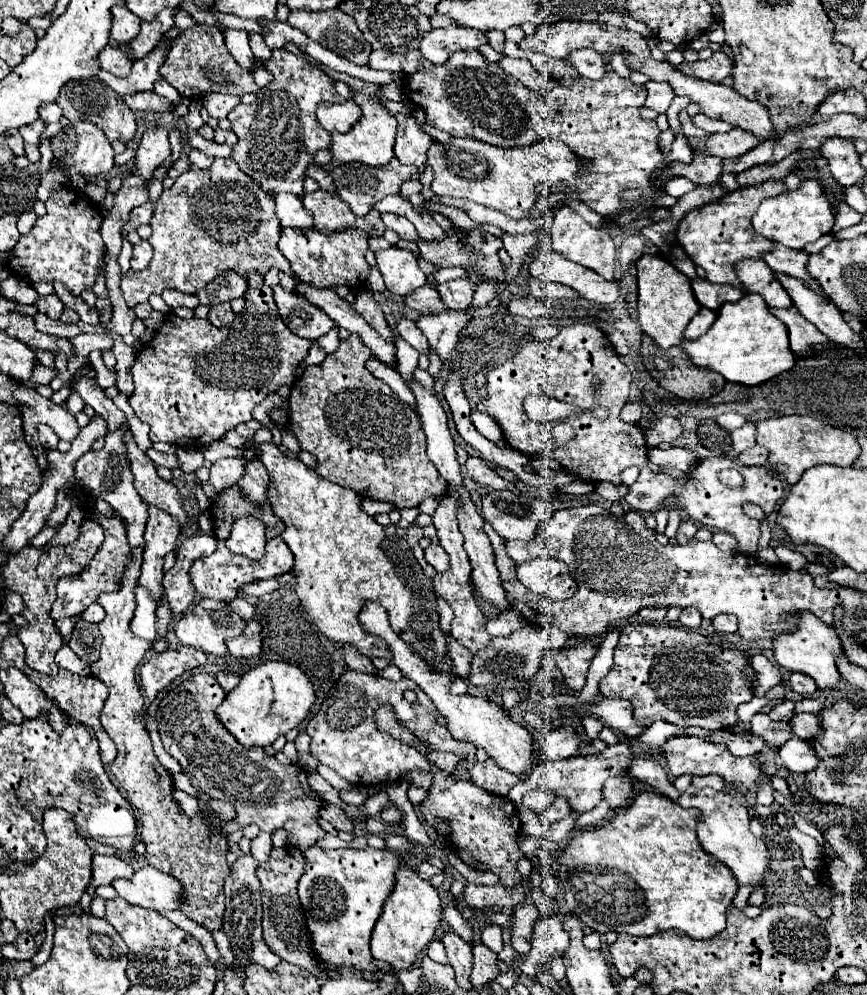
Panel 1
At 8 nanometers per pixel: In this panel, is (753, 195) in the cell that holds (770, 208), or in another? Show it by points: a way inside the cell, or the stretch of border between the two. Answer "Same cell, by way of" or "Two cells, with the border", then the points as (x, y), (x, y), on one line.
Two cells, with the border (777, 243), (760, 236), (752, 228), (751, 219), (756, 210), (758, 210), (762, 200), (779, 196), (787, 191)

